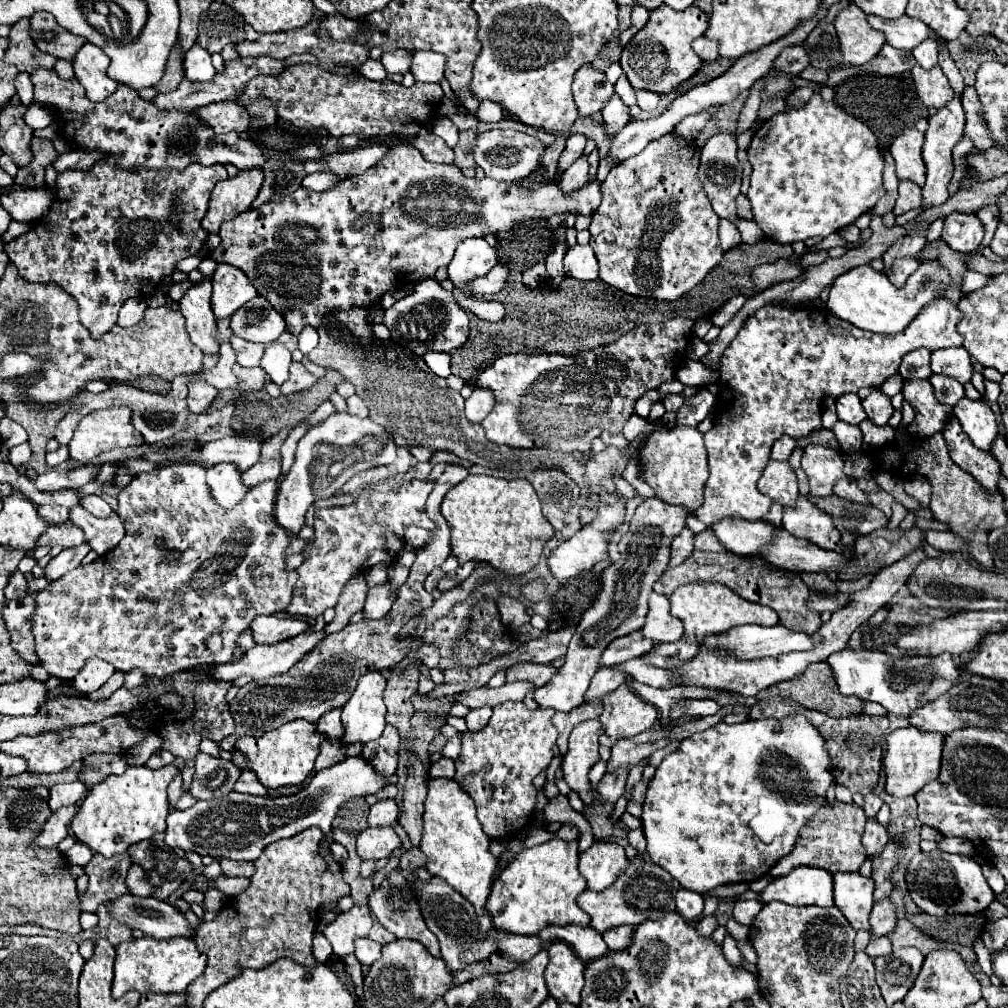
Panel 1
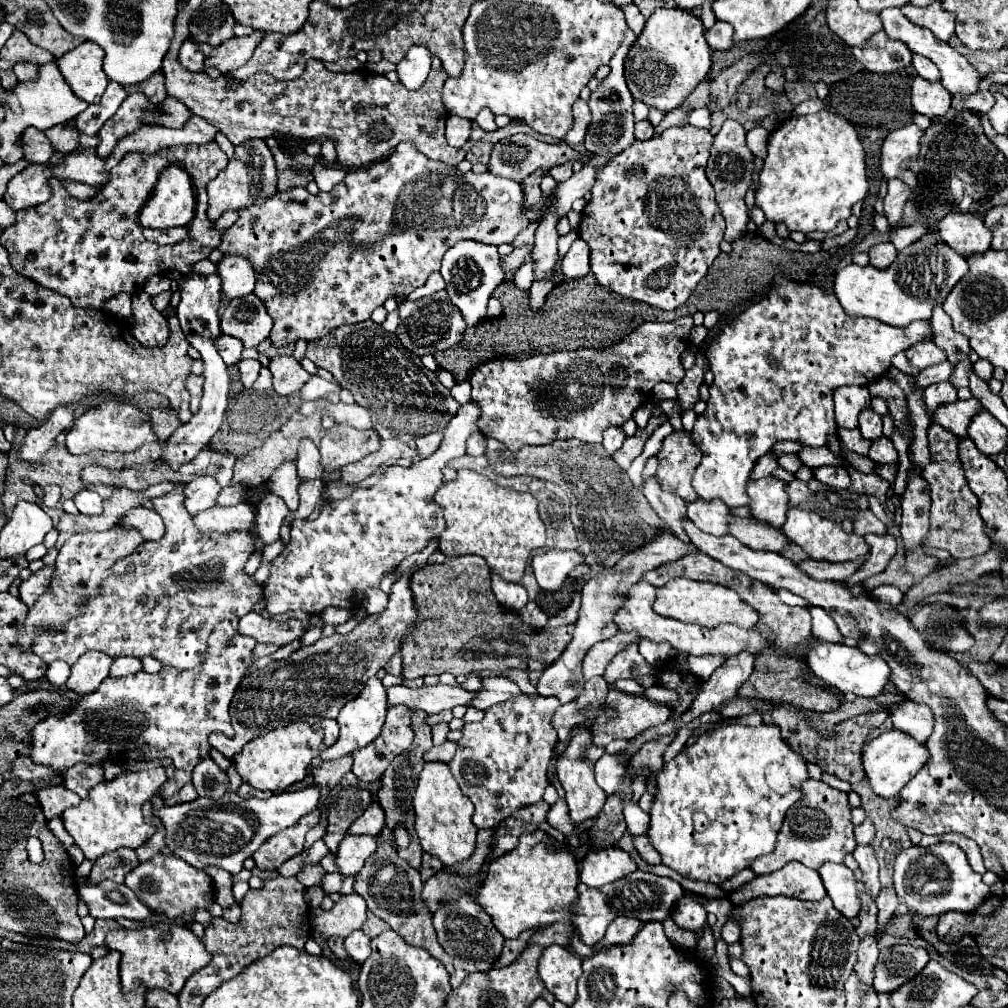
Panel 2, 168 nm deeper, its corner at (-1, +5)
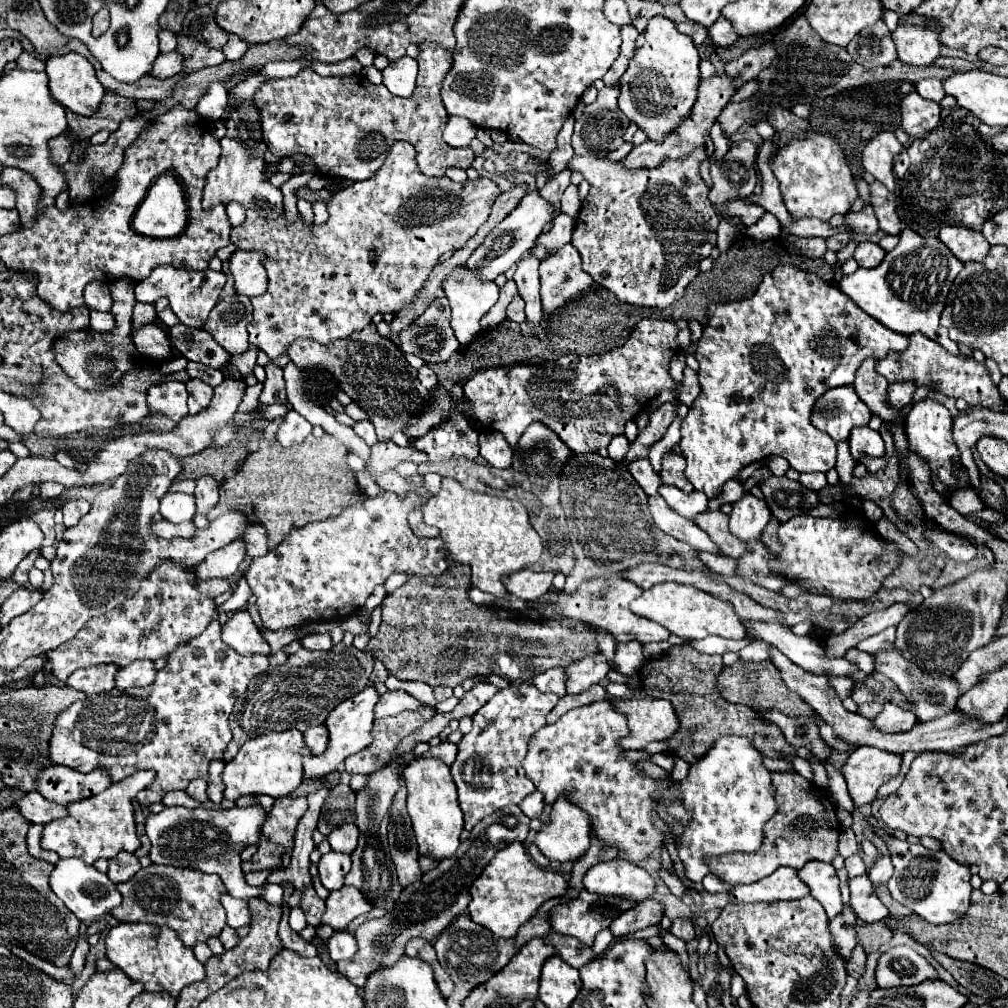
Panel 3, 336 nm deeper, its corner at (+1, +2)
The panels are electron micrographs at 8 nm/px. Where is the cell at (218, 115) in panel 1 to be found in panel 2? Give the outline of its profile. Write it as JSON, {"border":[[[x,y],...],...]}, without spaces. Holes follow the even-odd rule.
{"border":[[[166,98],[164,102],[160,102],[160,116],[146,112],[142,122],[150,126],[158,124],[164,128],[182,128],[188,118],[190,118],[190,110],[182,102],[178,102],[176,98]]]}

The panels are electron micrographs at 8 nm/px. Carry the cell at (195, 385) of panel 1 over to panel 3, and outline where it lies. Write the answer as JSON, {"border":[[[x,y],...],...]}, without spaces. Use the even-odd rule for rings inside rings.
{"border":[[[190,379],[186,383],[186,387],[188,387],[188,409],[190,409],[190,413],[194,415],[194,413],[206,409],[210,399],[212,399],[212,387],[200,379]]]}

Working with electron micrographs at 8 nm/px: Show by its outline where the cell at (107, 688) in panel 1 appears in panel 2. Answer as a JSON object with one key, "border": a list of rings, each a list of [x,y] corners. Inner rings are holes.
{"border":[[[116,658],[112,662],[112,678],[118,676],[130,676],[130,674],[138,674],[142,670],[142,662],[138,658]]]}

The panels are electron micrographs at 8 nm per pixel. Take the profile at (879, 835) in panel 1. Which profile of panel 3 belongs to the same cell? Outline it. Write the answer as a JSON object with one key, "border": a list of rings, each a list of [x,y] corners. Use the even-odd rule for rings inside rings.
{"border":[[[866,873],[850,879],[850,903],[860,923],[884,921],[890,915],[888,907],[878,899],[874,885]]]}

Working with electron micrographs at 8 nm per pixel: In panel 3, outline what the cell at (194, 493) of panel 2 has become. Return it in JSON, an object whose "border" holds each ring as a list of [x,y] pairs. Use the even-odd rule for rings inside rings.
{"border":[[[166,493],[160,501],[160,515],[172,523],[192,521],[196,513],[196,497],[188,493]]]}

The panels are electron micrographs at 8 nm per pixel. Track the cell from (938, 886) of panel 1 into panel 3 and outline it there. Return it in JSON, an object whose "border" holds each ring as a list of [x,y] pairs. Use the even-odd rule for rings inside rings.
{"border":[[[892,837],[888,841],[888,847],[890,851],[894,851],[892,853],[894,875],[888,881],[888,889],[896,901],[910,907],[916,915],[920,915],[922,919],[934,925],[950,923],[962,917],[962,913],[966,913],[970,905],[970,893],[972,893],[970,869],[966,865],[952,861],[952,857],[942,849],[932,851],[922,847],[920,843],[914,845]]]}

